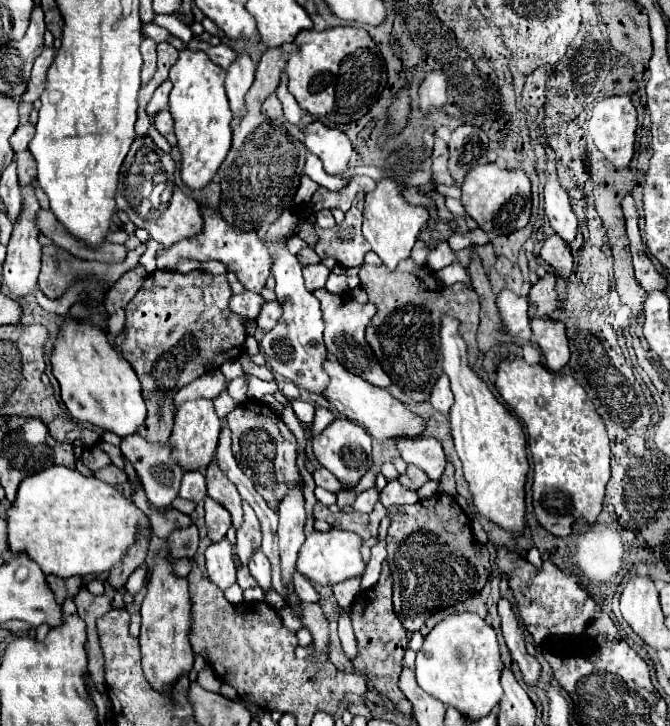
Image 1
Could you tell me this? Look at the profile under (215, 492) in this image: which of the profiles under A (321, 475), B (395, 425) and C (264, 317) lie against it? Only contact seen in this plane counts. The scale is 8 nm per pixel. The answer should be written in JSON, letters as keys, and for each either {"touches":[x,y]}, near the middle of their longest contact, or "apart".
{"A":"apart","B":"apart","C":"apart"}

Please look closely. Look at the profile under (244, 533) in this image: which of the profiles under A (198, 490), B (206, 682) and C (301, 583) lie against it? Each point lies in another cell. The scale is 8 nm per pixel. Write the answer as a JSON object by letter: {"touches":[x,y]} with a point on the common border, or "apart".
{"A":"apart","B":"apart","C":"apart"}

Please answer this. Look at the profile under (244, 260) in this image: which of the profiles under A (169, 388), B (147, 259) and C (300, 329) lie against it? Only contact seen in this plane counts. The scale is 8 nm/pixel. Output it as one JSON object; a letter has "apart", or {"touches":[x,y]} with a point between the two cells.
{"A":{"touches":[165,269]},"B":{"touches":[155,258]},"C":{"touches":[270,256]}}

